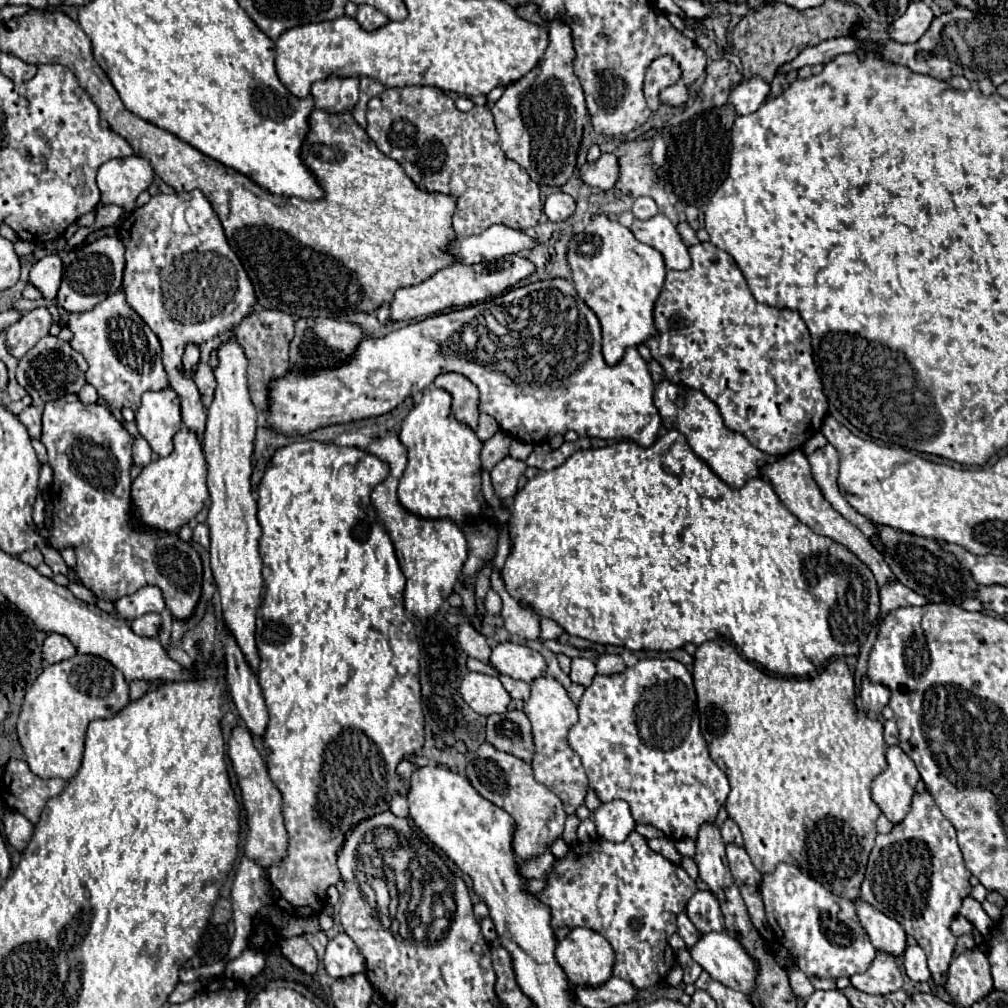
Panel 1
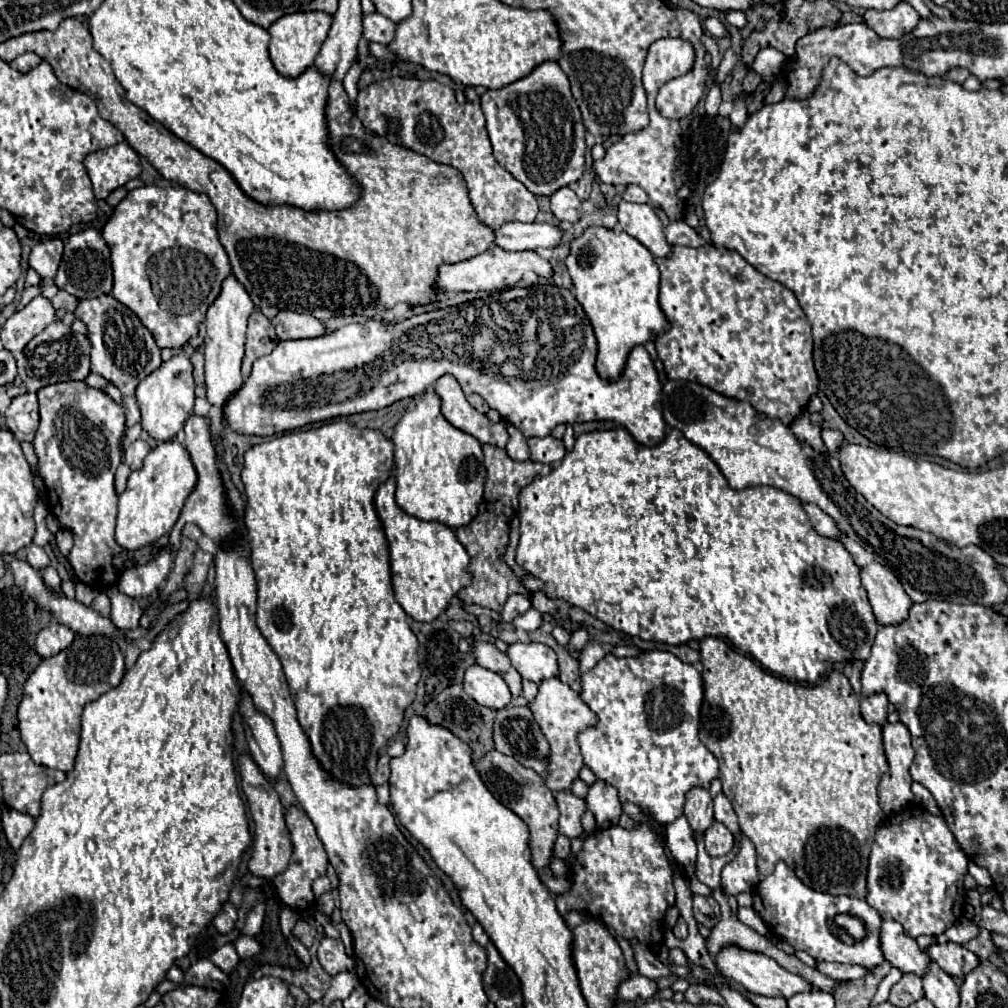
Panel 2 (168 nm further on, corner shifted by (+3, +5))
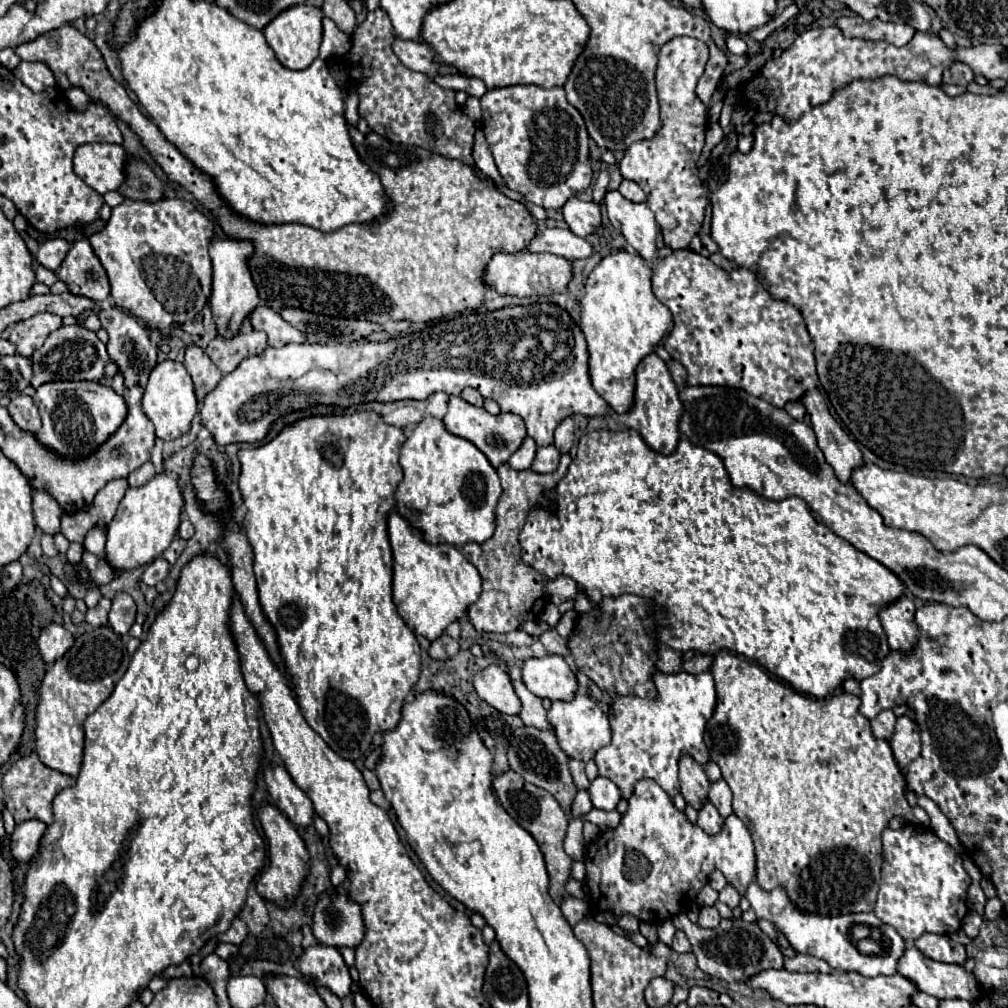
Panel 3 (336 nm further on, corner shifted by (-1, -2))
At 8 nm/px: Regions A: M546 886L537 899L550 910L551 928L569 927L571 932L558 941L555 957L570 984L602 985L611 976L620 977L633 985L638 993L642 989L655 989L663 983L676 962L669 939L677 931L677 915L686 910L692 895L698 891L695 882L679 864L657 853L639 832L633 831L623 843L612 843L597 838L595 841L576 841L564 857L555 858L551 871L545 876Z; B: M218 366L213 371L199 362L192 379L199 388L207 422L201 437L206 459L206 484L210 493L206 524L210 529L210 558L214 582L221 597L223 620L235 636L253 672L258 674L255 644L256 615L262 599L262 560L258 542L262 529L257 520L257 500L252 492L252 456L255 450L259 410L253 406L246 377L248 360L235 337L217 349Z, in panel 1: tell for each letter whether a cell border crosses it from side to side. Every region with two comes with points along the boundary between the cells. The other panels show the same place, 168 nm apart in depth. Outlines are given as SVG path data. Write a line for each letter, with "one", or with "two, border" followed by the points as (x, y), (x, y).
A: two, border (571, 929), (577, 926), (591, 928), (608, 942), (614, 953), (611, 969), (612, 975)
B: two, border (214, 371), (214, 395), (207, 410)

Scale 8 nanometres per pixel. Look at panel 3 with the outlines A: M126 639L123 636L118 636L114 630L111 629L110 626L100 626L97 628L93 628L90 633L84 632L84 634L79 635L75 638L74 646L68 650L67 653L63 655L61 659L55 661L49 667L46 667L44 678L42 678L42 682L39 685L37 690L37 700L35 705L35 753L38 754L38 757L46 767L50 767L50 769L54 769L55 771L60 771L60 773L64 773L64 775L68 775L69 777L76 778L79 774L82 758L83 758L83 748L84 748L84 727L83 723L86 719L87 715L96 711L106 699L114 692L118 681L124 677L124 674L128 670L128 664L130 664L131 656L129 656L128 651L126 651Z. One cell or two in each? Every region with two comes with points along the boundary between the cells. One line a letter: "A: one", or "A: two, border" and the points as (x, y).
A: one

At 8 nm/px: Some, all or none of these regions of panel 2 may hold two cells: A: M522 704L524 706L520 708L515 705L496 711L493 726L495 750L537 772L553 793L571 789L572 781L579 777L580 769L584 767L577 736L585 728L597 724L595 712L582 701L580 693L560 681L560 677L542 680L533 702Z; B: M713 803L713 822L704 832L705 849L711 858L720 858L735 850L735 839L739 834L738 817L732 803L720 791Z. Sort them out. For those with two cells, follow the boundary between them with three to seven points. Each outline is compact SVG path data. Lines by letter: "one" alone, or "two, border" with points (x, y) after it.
A: two, border (528, 704), (533, 719), (546, 738), (550, 750), (546, 778)
B: two, border (714, 819), (721, 822), (735, 836)

